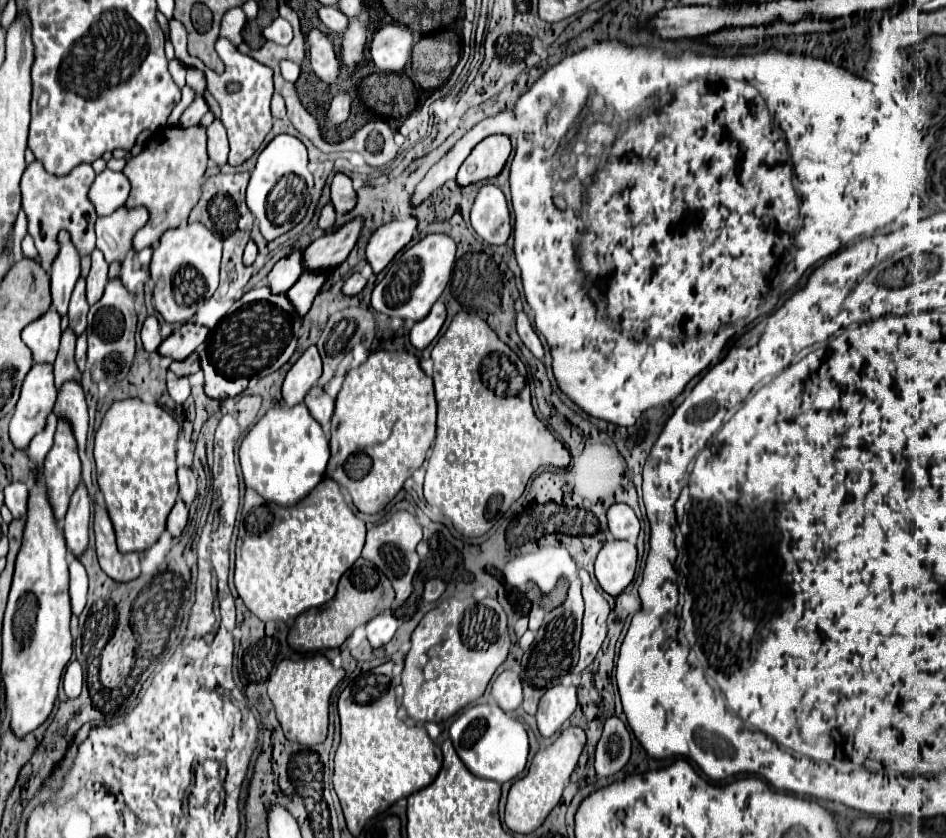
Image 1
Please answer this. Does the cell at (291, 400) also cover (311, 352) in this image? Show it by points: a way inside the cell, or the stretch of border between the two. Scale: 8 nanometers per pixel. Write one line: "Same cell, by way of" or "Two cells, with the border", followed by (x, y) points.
Same cell, by way of (301, 377)

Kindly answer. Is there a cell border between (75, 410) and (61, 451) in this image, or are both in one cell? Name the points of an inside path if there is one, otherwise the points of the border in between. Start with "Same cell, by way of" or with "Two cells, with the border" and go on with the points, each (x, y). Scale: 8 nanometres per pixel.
Two cells, with the border (57, 417), (65, 417), (72, 424), (72, 429), (74, 430), (74, 437), (78, 442), (79, 456), (81, 459), (81, 480)

